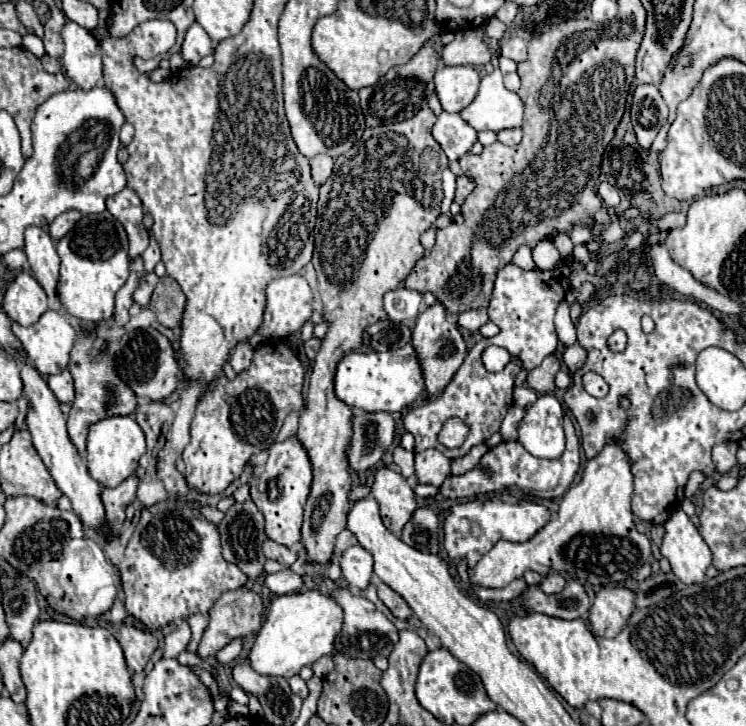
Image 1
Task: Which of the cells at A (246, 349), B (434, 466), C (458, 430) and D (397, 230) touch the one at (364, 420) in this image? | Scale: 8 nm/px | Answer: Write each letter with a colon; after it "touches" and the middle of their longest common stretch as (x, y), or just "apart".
A: apart
B: apart
C: apart
D: touches (350, 442)

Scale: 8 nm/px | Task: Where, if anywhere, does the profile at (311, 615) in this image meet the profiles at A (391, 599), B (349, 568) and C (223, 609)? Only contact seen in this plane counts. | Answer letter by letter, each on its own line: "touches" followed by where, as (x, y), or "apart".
A: apart
B: apart
C: touches (261, 625)

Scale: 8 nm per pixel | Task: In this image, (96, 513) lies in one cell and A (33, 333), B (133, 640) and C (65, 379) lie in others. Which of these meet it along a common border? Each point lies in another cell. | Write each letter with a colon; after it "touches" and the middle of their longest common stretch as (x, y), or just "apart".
A: touches (35, 368)
B: apart
C: touches (52, 391)

